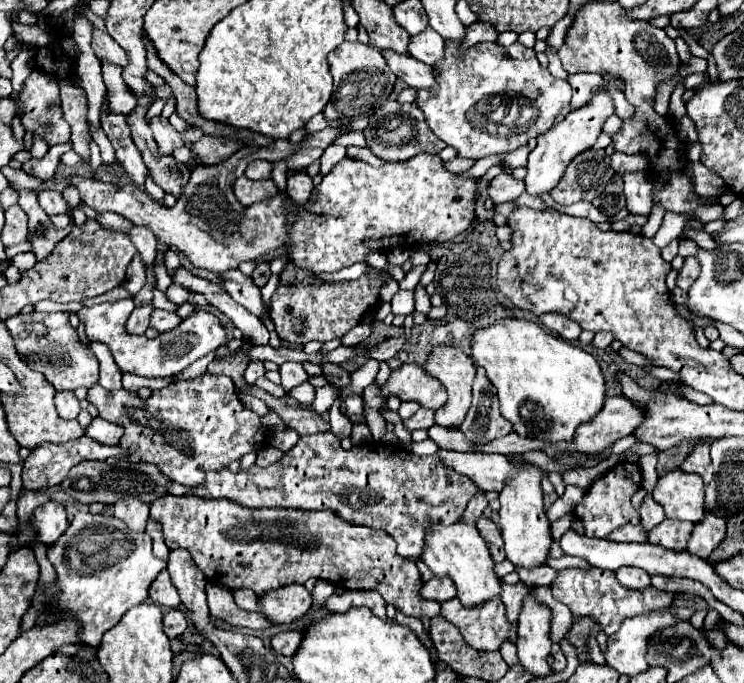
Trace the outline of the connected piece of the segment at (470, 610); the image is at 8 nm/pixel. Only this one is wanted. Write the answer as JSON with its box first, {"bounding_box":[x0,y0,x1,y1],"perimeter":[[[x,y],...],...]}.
{"bounding_box":[441,597,517,651],"perimeter":[[[455,597],[455,599],[441,603],[441,615],[447,621],[451,621],[453,625],[457,625],[465,643],[477,651],[497,651],[503,641],[515,643],[515,639],[517,639],[517,625],[509,623],[501,597],[493,597],[493,599],[489,599],[477,607],[463,607],[461,601]]]}

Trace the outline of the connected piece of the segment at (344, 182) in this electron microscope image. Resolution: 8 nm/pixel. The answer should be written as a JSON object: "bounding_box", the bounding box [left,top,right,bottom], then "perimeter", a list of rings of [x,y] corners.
{"bounding_box":[67,127,477,275],"perimeter":[[[327,127],[305,137],[299,145],[291,145],[287,139],[277,139],[269,147],[241,147],[221,165],[195,167],[187,189],[183,189],[183,197],[171,209],[153,201],[133,183],[113,185],[81,175],[67,177],[67,183],[73,185],[79,191],[81,201],[97,213],[113,211],[135,225],[149,227],[157,241],[163,241],[169,247],[175,245],[195,267],[203,267],[213,273],[235,269],[243,261],[255,261],[277,251],[277,247],[287,247],[291,261],[299,269],[313,271],[317,275],[321,271],[339,271],[363,261],[369,251],[387,251],[407,233],[409,245],[419,239],[421,243],[447,243],[469,227],[473,221],[473,195],[477,181],[455,177],[455,173],[449,173],[443,167],[443,161],[431,153],[419,153],[409,161],[385,163],[383,167],[371,167],[365,161],[345,157],[335,165],[329,177],[321,181],[319,191],[313,191],[305,207],[295,205],[297,221],[293,227],[285,225],[281,195],[247,209],[235,201],[233,181],[243,175],[245,165],[251,161],[279,161],[279,157],[287,157],[303,145],[331,145],[343,133],[345,131],[339,127]]]}

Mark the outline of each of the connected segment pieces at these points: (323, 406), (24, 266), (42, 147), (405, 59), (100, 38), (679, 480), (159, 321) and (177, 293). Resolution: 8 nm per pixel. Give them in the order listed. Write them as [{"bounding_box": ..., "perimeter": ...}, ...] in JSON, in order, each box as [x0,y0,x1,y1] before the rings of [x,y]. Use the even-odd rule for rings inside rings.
[{"bounding_box":[311,385,339,415],"perimeter":[[[323,385],[323,387],[317,389],[317,395],[315,395],[315,401],[313,401],[311,407],[321,415],[321,413],[331,409],[337,395],[339,395],[339,389],[335,385]]]},{"bounding_box":[11,253,35,273],"perimeter":[[[19,253],[11,259],[11,263],[23,273],[23,271],[31,269],[31,265],[35,265],[35,255],[33,253]]]},{"bounding_box":[30,135,49,158],"perimeter":[[[37,135],[33,136],[33,145],[30,150],[33,158],[42,158],[47,153],[49,148],[49,145],[42,137]]]},{"bounding_box":[381,51,435,89],"perimeter":[[[381,51],[389,69],[403,79],[409,87],[417,87],[417,89],[431,89],[431,85],[435,85],[435,77],[431,77],[431,67],[423,65],[421,61],[415,61],[409,55],[399,55],[393,51]]]},{"bounding_box":[91,29,127,65],"perimeter":[[[93,29],[91,47],[99,59],[107,59],[117,65],[127,65],[127,53],[123,53],[123,49],[119,49],[119,43],[113,41],[105,31]]]},{"bounding_box":[653,469,705,523],"perimeter":[[[673,469],[659,477],[653,489],[653,499],[663,505],[669,519],[687,519],[697,523],[705,515],[703,479],[681,469]]]},{"bounding_box":[151,309,183,333],"perimeter":[[[155,309],[155,313],[151,315],[151,327],[155,327],[159,333],[171,331],[171,329],[175,329],[175,325],[179,327],[181,321],[183,321],[183,319],[181,319],[177,313],[161,311],[161,309]]]},{"bounding_box":[167,283,189,305],"perimeter":[[[171,283],[171,287],[167,289],[167,297],[169,297],[173,303],[183,305],[183,303],[189,301],[189,291],[187,291],[183,285],[179,285],[179,283]]]}]

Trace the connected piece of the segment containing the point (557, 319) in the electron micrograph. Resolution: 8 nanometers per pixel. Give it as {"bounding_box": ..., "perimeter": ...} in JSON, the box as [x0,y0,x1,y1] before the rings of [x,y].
{"bounding_box":[539,313,583,341],"perimeter":[[[547,313],[547,315],[541,315],[539,319],[541,319],[541,323],[543,323],[551,333],[555,333],[555,335],[567,339],[567,341],[579,339],[579,335],[581,335],[581,331],[583,331],[573,319],[565,317],[565,315]]]}

